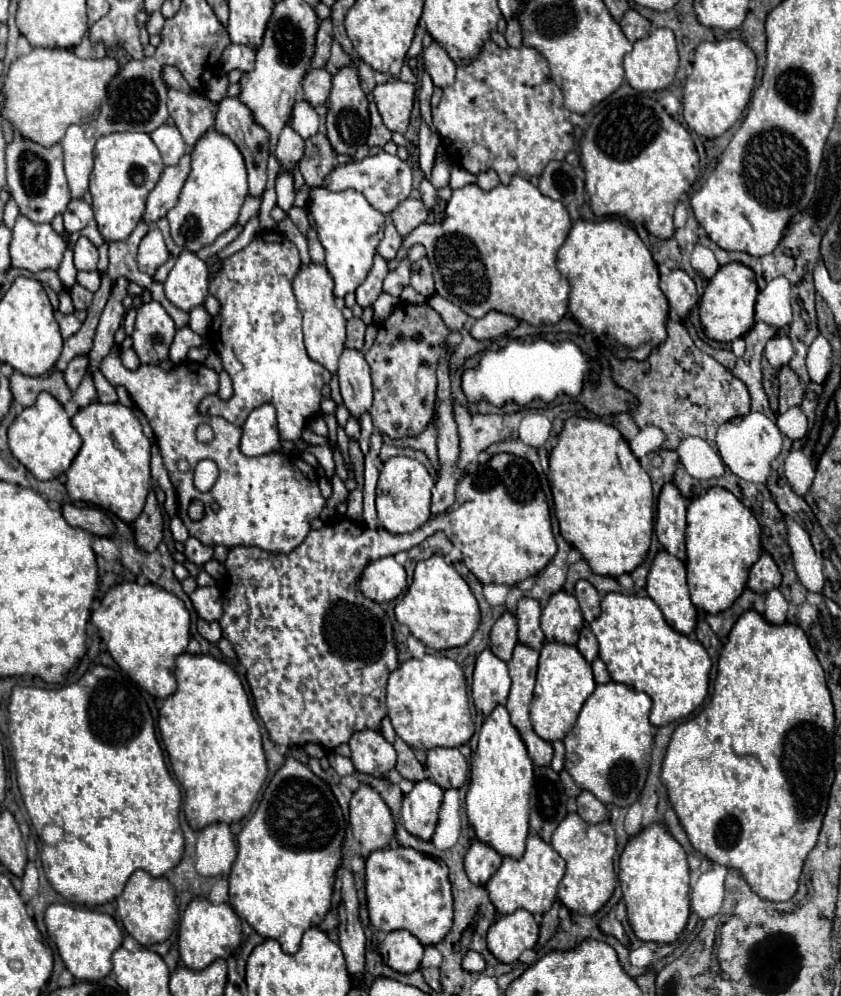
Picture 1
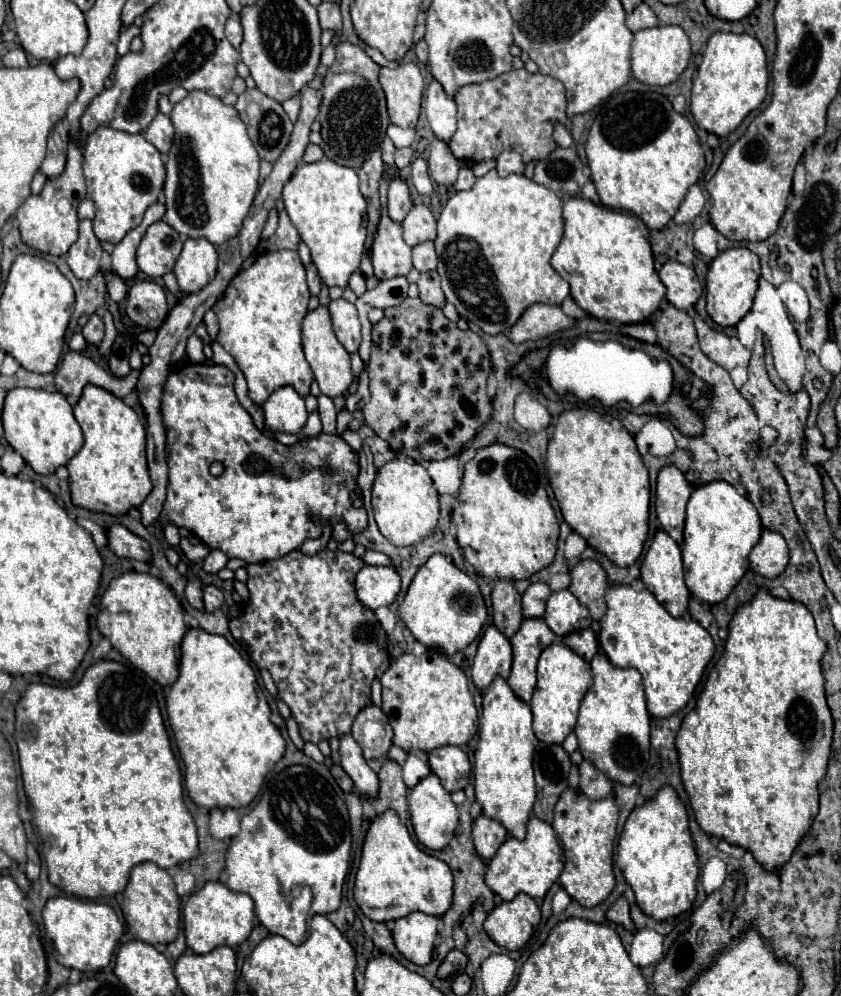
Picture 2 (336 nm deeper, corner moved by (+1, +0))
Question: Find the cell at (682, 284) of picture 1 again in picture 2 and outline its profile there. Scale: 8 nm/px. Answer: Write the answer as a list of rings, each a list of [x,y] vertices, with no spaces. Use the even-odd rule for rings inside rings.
[[[667,260],[659,270],[659,278],[667,288],[668,302],[679,310],[687,310],[703,294],[703,286],[697,280],[695,270],[677,260]]]

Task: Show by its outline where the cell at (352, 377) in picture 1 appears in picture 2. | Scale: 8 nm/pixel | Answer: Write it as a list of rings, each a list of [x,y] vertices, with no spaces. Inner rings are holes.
[[[339,298],[339,300],[331,300],[329,314],[337,340],[345,346],[347,352],[351,354],[357,352],[361,344],[361,324],[357,318],[357,308],[351,302]]]

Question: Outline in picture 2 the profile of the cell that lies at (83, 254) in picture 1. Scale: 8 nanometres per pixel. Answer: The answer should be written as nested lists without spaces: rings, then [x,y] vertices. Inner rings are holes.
[[[81,220],[79,224],[79,238],[67,252],[67,264],[77,278],[91,278],[99,272],[101,260],[101,244],[93,234],[91,220]]]

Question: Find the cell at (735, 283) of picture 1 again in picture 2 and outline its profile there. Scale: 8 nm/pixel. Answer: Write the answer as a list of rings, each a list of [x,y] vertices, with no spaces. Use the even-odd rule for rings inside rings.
[[[747,248],[723,250],[707,272],[707,312],[719,326],[735,326],[753,306],[757,292],[757,280],[761,276],[759,258]]]

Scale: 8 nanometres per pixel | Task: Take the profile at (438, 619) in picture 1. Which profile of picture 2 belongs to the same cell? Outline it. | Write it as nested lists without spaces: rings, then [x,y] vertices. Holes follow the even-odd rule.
[[[433,554],[417,570],[407,596],[399,606],[399,616],[421,644],[445,656],[453,656],[455,652],[465,650],[479,636],[487,610],[477,582],[461,572],[447,556]]]

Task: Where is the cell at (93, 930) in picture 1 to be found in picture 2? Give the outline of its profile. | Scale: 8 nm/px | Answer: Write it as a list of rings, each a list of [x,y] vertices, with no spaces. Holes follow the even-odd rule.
[[[69,896],[49,898],[43,908],[43,926],[47,938],[55,946],[55,960],[61,966],[81,972],[95,972],[111,962],[115,946],[124,934],[124,924],[109,904],[79,900]]]

